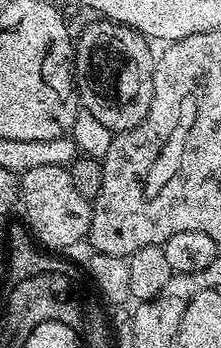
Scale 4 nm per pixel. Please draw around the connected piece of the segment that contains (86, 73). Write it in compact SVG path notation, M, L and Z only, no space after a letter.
M95 18L92 24L77 32L73 44L73 71L78 77L77 91L81 97L82 111L88 112L111 131L112 134L128 132L149 114L149 102L153 102L153 78L155 77L156 53L146 36L116 20Z

